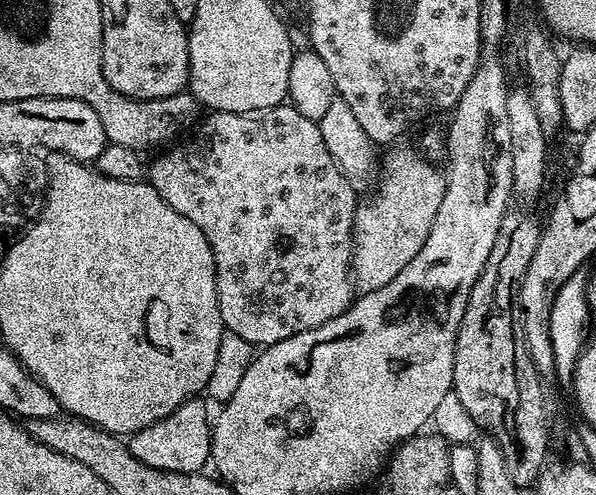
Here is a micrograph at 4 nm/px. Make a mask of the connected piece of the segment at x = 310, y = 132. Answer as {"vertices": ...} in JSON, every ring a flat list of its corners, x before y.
{"vertices":[[288,102,273,108,264,108,259,114,209,111,183,139,173,143,157,156,160,157,153,164,151,161,147,165,147,183,151,184,154,190,158,190,161,198,170,206,174,206,174,210,178,210,182,218,190,218,190,222,194,222,194,226,198,226,198,230,206,234,206,242,210,242,210,250,214,254,218,310,222,314,222,322,227,331,238,334,253,346,267,346,274,342,282,342,282,338,294,338,294,334,314,330,322,326,322,322,330,322,330,318,338,318,338,314,345,312,352,304,354,299,352,258,358,199,356,200,356,192,352,189,353,181,344,175,334,157,331,156,330,150,326,148,326,142,322,142,322,130,317,121,306,118]]}

